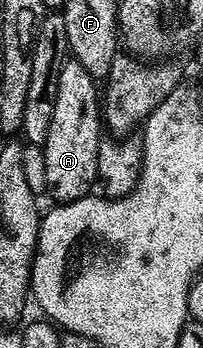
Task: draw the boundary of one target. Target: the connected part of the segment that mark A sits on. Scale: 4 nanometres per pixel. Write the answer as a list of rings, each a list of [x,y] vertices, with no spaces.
[[[67,60],[62,67],[62,75],[58,75],[58,95],[54,99],[54,119],[50,119],[50,131],[46,135],[46,143],[42,147],[46,159],[46,193],[56,203],[76,201],[79,197],[87,197],[97,184],[96,164],[98,163],[99,145],[102,140],[102,97],[98,92],[97,78],[82,67],[82,63]]]

